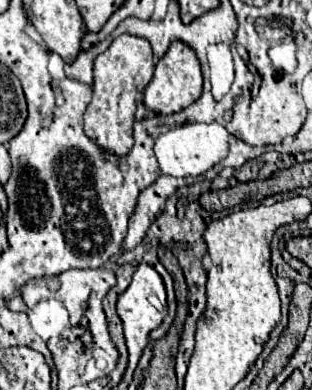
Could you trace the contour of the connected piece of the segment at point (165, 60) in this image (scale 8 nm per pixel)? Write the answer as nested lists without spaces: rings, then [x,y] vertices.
[[[174,41],[166,55],[158,59],[154,79],[144,89],[144,105],[146,109],[162,115],[176,113],[188,105],[192,105],[202,95],[202,71],[196,53],[192,53],[190,45],[184,45],[182,41]]]

